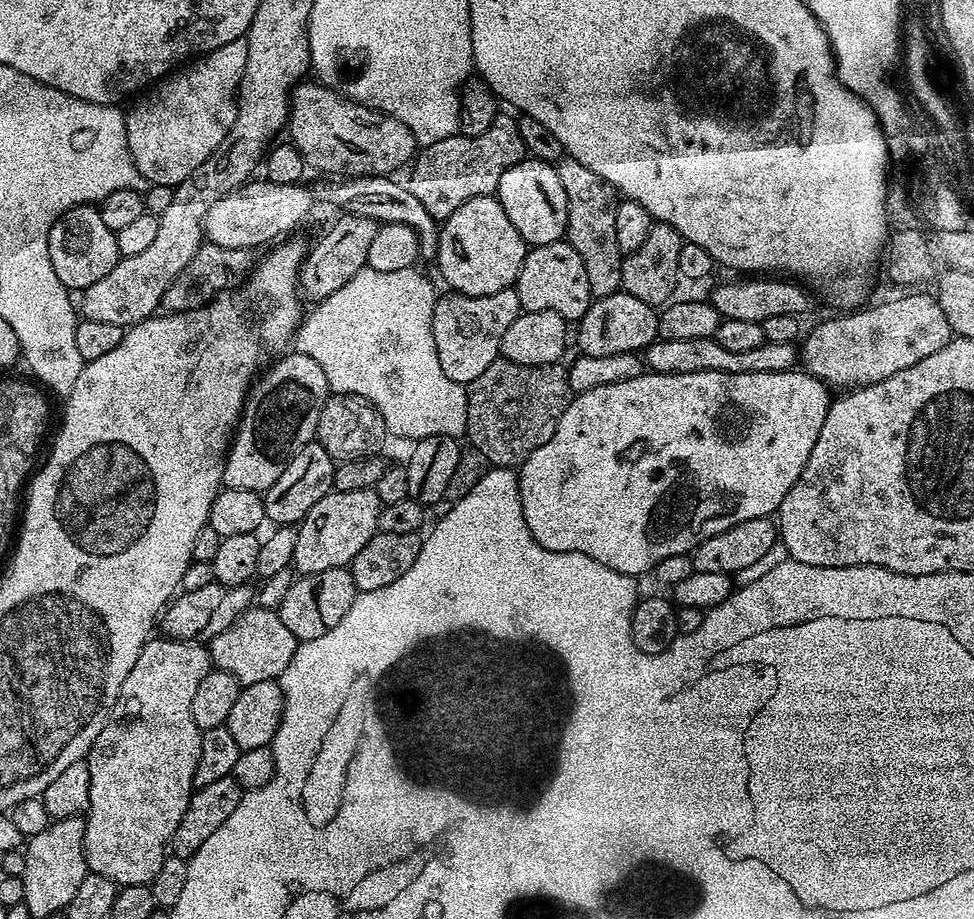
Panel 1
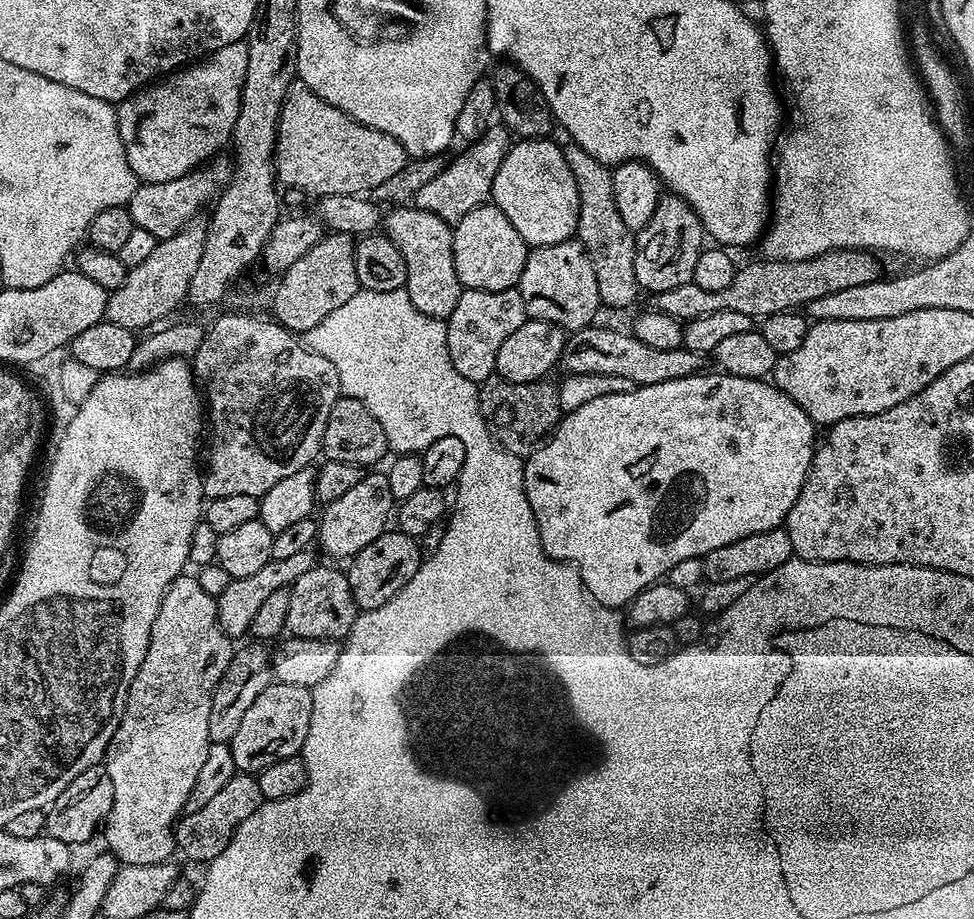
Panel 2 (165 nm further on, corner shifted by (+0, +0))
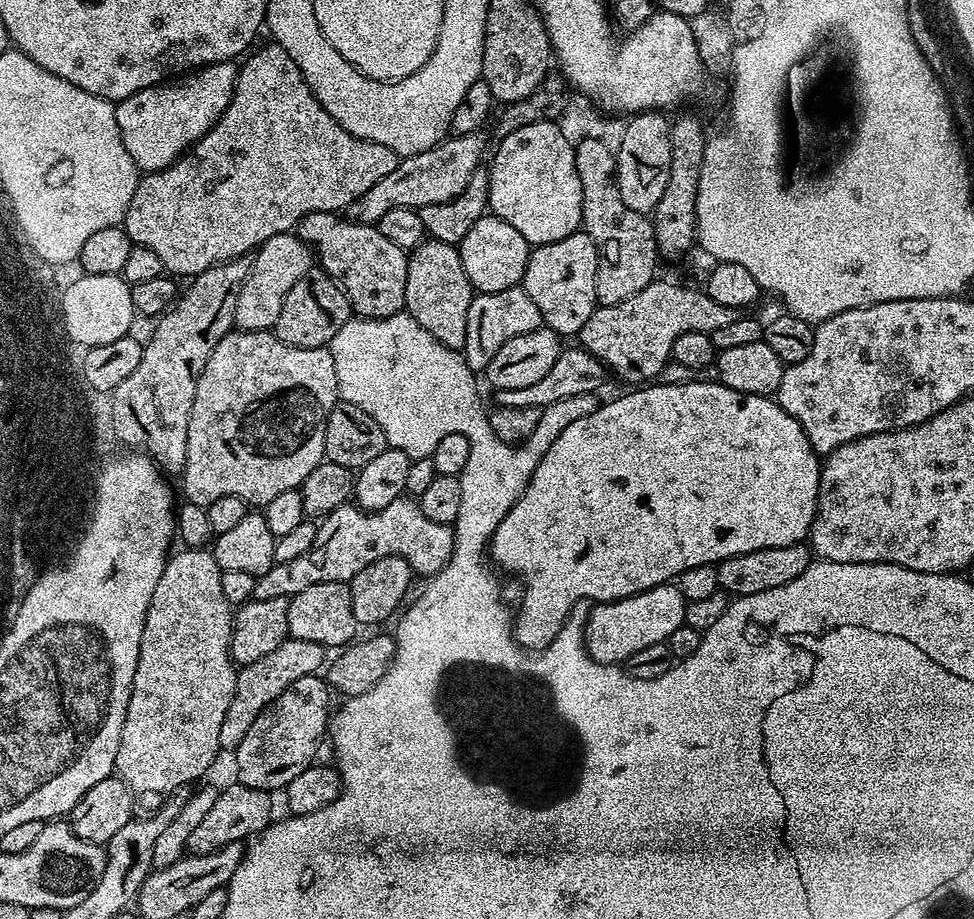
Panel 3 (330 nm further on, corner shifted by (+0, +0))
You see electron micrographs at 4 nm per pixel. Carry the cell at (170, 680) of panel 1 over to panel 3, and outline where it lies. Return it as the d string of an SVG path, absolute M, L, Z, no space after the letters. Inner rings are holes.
M184 548L180 552L173 551L168 557L168 565L162 570L162 578L158 578L158 586L154 586L154 598L148 607L142 630L140 657L134 670L134 682L130 690L130 702L126 706L126 718L122 722L122 734L118 738L118 754L116 755L115 771L119 773L125 784L133 793L140 792L172 792L183 784L195 785L199 776L204 776L212 768L216 755L222 752L218 742L218 734L222 731L222 718L226 718L226 709L230 707L230 698L234 698L237 665L232 659L232 617L233 605L229 604L222 594L222 578L220 567L213 558L211 551L202 548Z

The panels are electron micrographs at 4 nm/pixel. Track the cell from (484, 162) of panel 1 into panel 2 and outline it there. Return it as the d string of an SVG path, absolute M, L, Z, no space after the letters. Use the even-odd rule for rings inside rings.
M503 126L488 128L486 134L482 134L482 138L464 146L464 149L437 176L430 177L417 190L415 207L430 214L438 214L438 218L443 220L455 222L466 218L466 214L470 214L470 210L474 210L479 204L489 203L494 186L494 174L498 174L498 166L502 166L513 143L513 137L507 128Z

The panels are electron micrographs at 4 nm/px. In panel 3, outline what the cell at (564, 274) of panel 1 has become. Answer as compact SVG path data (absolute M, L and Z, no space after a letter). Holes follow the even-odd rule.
M577 230L558 242L549 244L537 244L531 249L530 262L524 271L522 287L526 294L530 294L530 302L538 306L542 314L544 324L554 329L562 338L575 337L586 326L586 318L597 308L596 303L596 275L600 265L600 255L596 253L596 247L588 233Z

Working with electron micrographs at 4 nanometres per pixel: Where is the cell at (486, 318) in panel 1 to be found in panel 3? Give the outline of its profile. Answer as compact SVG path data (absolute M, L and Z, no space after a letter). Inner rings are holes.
M523 287L473 295L470 314L466 314L466 338L462 349L464 362L473 372L483 373L490 366L490 358L494 358L494 354L498 354L500 347L510 342L510 338L530 334L530 330L538 330L543 324L538 306L530 302L530 294L526 294Z

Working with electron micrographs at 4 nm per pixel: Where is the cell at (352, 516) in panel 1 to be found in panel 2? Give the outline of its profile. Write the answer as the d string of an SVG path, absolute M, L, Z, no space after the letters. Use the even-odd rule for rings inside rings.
M380 470L369 471L358 482L358 486L353 486L347 494L342 494L342 498L334 498L334 502L323 505L324 513L318 516L318 548L326 555L344 556L343 558L356 556L389 527L394 516L390 482L383 471L376 471Z

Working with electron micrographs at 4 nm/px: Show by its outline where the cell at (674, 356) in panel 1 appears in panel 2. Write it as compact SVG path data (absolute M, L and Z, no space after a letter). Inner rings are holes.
M580 328L565 339L558 365L561 373L574 374L610 374L613 378L630 378L636 385L654 386L658 382L674 382L674 378L695 376L701 371L705 357L683 346L674 350L657 350L638 342L631 331L619 332L616 328Z

